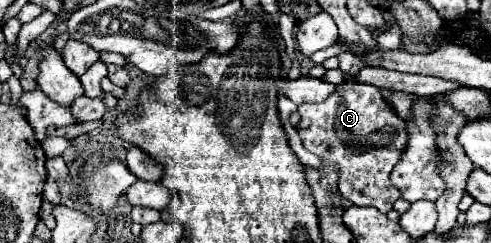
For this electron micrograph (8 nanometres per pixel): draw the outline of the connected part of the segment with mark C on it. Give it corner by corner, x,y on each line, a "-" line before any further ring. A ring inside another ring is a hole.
353,84
319,104
301,104
297,132
303,146
329,164
339,168
339,192
357,206
373,206
387,214
401,196
391,184
389,174
407,144
403,120
383,100
379,90
369,84

